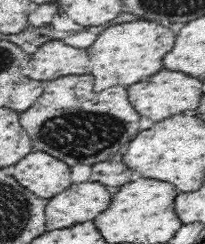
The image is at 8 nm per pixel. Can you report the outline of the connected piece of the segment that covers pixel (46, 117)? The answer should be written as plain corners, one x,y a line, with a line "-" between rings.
92,74
70,75
56,80
43,81
44,92
28,109
19,114
19,123
24,127
31,140
32,152
48,152
69,167
76,164
96,165
110,161
112,156
124,154
129,142
140,132
138,112
128,102
124,86
114,86
102,92
94,90

